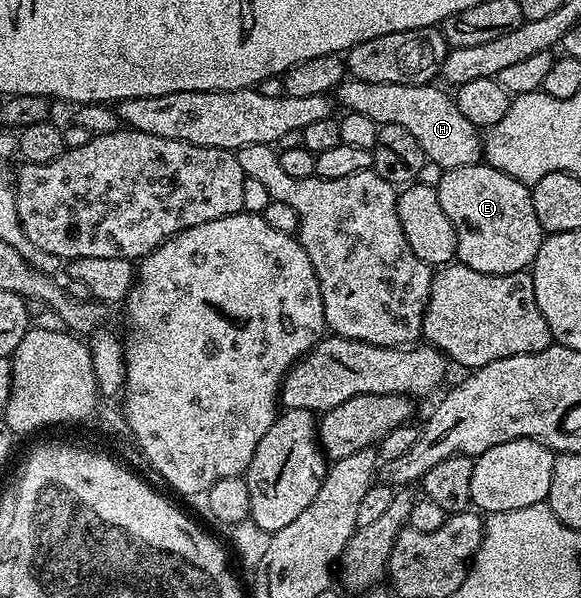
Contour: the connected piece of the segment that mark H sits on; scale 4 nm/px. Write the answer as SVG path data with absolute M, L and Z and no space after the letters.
M344 79L338 84L336 101L343 110L368 115L378 126L395 124L407 128L422 148L425 160L437 165L439 170L479 164L484 157L484 141L478 126L468 123L453 96L445 93L445 88L437 89L436 86L434 83L364 83Z

